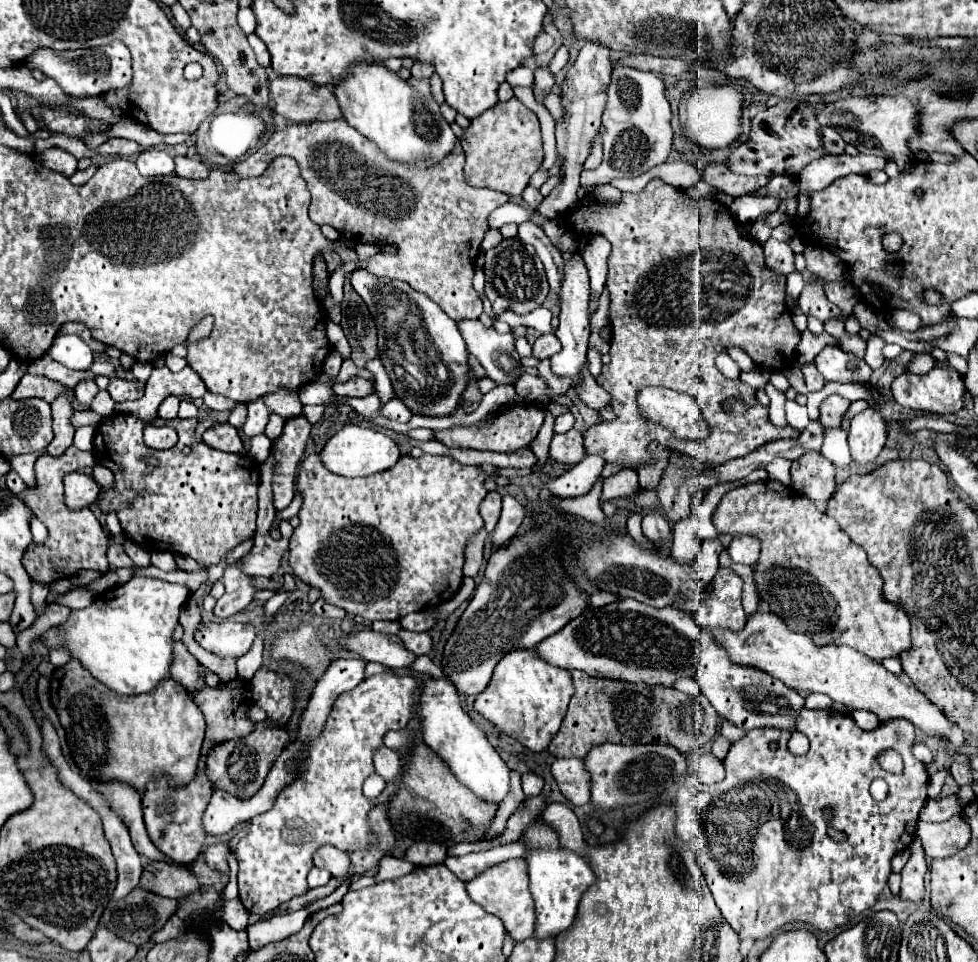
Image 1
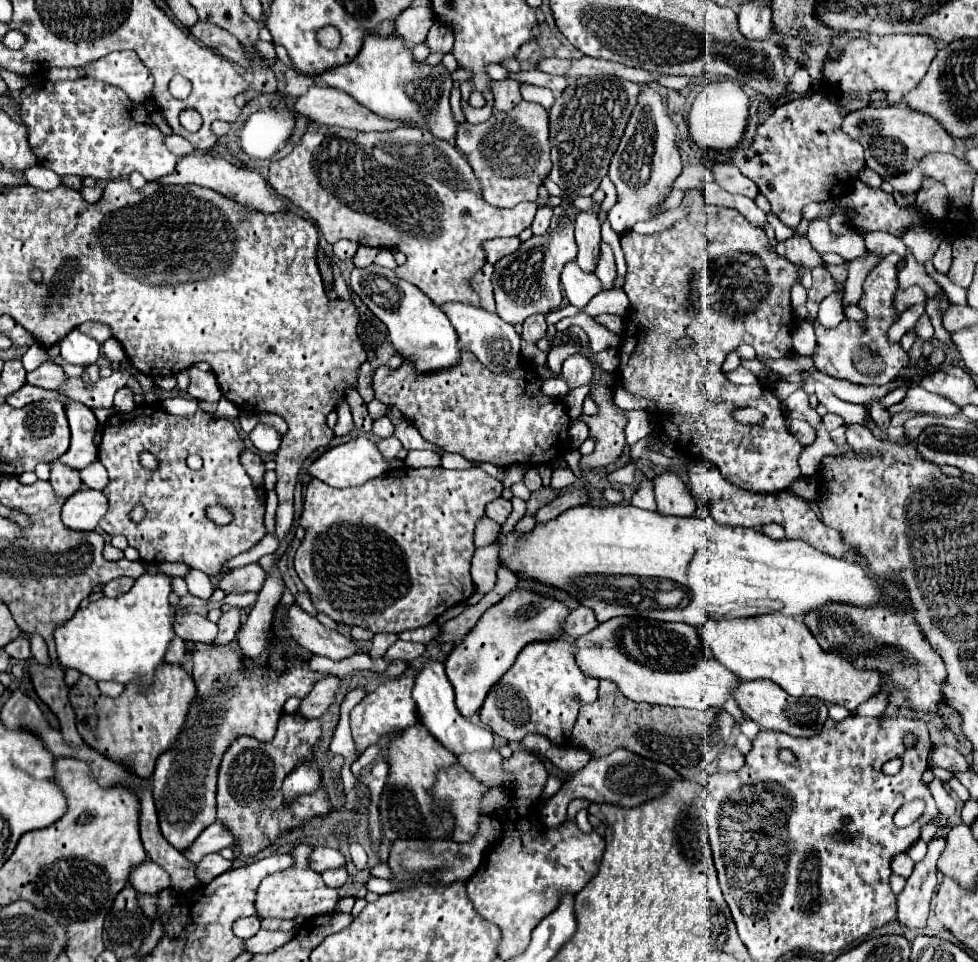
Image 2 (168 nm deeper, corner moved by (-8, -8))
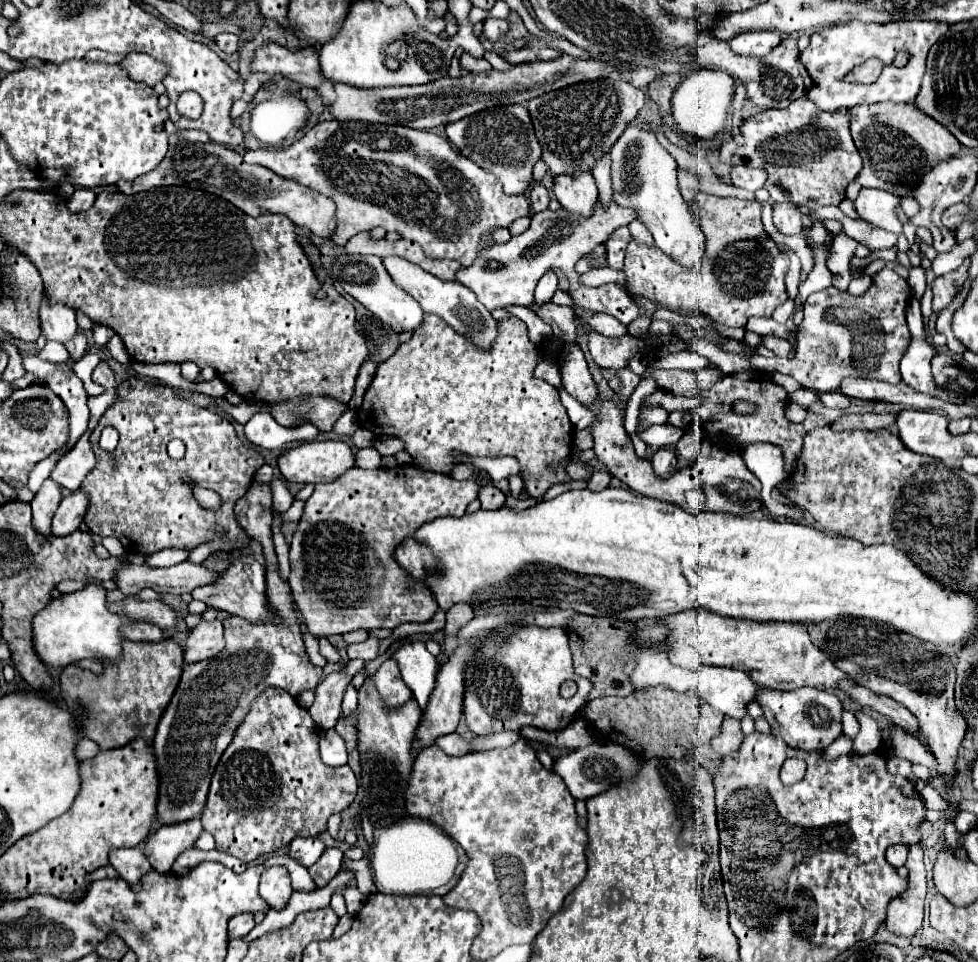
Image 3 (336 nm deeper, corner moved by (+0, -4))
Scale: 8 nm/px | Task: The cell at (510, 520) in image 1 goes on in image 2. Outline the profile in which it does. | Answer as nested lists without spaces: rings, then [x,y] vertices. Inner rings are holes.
[[[579,487],[579,489],[573,489],[573,491],[567,491],[565,495],[557,497],[555,501],[551,501],[549,505],[545,505],[543,509],[537,511],[537,523],[541,521],[549,521],[549,519],[555,519],[559,513],[563,513],[565,509],[571,509],[571,507],[579,507],[583,503],[589,503],[591,501],[591,489],[589,487]]]

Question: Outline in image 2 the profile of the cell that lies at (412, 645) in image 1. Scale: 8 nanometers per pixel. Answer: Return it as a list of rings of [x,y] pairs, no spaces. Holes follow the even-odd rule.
[[[397,639],[385,653],[385,659],[391,663],[391,661],[397,661],[397,659],[403,659],[403,661],[413,661],[417,657],[421,657],[425,651],[425,645],[423,643],[407,643],[407,641],[401,641]]]

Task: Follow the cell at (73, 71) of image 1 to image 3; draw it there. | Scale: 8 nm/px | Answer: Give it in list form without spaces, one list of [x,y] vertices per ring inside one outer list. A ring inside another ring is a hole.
[[[135,51],[127,53],[119,65],[127,71],[127,75],[133,81],[145,83],[149,87],[153,87],[155,83],[159,83],[161,77],[163,77],[163,73],[167,73],[167,67],[163,63],[155,61],[153,57],[145,55],[145,53],[135,53]]]

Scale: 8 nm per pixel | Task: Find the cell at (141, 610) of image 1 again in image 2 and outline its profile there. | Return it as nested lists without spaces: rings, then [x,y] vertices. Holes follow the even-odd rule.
[[[143,573],[135,585],[121,597],[91,601],[85,609],[67,619],[55,629],[55,643],[59,663],[65,669],[77,669],[95,681],[131,683],[141,681],[143,687],[151,685],[157,665],[165,657],[173,633],[173,607],[169,605],[171,577],[157,573]]]

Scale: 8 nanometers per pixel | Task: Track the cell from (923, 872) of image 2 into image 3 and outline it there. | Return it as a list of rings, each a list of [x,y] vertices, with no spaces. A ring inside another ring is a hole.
[[[919,845],[909,847],[905,867],[909,871],[907,889],[889,903],[885,919],[885,927],[895,935],[913,935],[924,918],[927,872],[923,865],[923,849]]]

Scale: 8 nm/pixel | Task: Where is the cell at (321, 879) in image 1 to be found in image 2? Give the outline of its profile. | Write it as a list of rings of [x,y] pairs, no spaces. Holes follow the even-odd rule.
[[[339,867],[339,869],[329,869],[329,871],[323,871],[323,881],[327,887],[333,887],[333,889],[339,889],[347,883],[347,869],[345,867]]]

